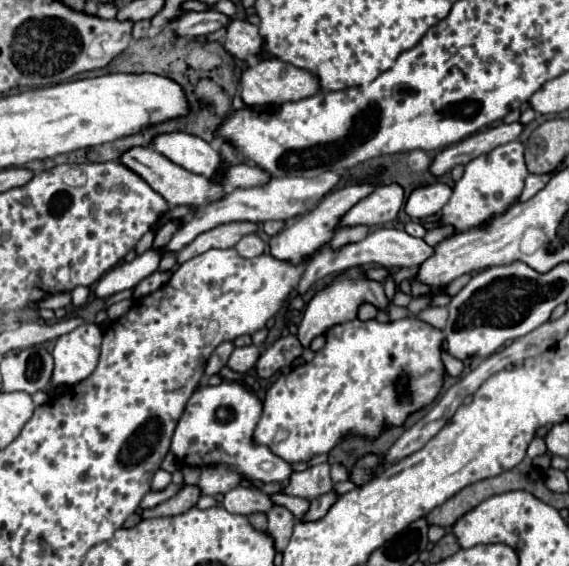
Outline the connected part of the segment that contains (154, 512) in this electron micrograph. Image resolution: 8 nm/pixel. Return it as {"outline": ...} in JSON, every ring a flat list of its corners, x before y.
{"outline":[[183,485,183,489,175,497,167,499,165,503,157,505,155,509,143,511,143,517,149,519,149,517,169,517,169,515,185,513,191,507,195,507,195,503,197,503,199,497,201,497,201,489,197,485]]}

